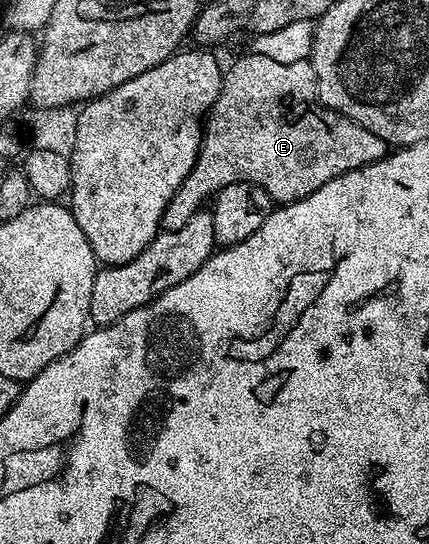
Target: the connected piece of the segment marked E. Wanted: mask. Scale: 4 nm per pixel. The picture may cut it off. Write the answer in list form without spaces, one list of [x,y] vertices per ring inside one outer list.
[[[249,51],[248,56],[240,56],[232,65],[227,65],[220,81],[220,93],[212,104],[212,109],[202,124],[200,153],[196,155],[190,174],[174,190],[170,202],[160,219],[163,231],[177,232],[194,218],[194,214],[205,207],[216,193],[234,182],[250,182],[262,186],[270,194],[273,205],[293,204],[326,186],[334,178],[350,170],[358,170],[367,164],[378,162],[387,156],[390,145],[370,134],[358,122],[354,122],[333,108],[325,108],[316,95],[316,75],[311,59],[298,62],[274,62],[262,58],[262,54]]]

